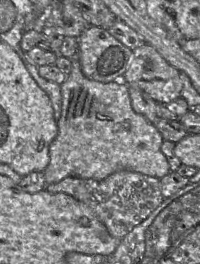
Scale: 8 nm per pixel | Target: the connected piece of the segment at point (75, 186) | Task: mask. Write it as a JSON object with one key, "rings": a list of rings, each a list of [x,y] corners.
{"rings":[[[118,171],[103,180],[66,177],[45,187],[50,193],[65,193],[90,207],[109,234],[123,239],[134,227],[147,219],[163,202],[160,180],[132,171]]]}

